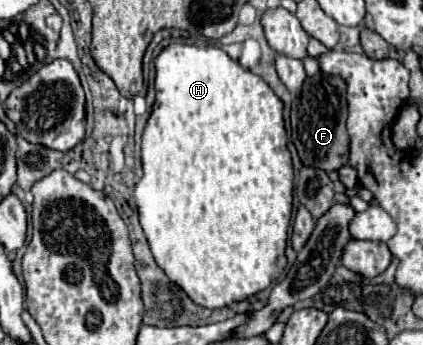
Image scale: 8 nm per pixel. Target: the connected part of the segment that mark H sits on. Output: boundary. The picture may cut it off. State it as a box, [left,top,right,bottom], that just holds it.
[134,44,294,308]

